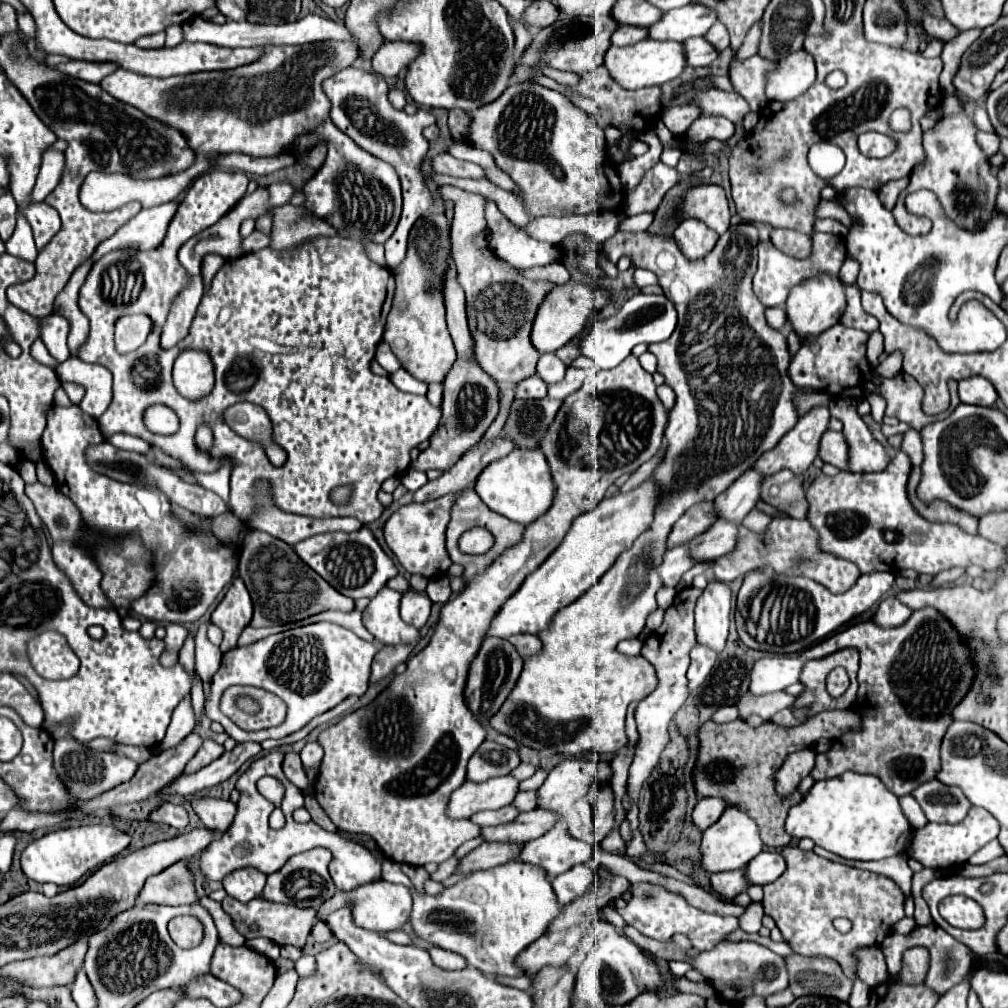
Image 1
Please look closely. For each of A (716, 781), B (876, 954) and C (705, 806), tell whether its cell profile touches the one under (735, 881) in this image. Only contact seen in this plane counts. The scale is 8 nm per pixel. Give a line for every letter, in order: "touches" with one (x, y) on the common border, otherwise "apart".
A: apart
B: apart
C: apart

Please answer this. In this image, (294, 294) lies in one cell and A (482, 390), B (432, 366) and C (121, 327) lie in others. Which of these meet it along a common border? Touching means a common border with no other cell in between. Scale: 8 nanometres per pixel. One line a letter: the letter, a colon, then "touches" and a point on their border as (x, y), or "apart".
A: touches (437, 424)
B: touches (392, 297)
C: touches (140, 345)

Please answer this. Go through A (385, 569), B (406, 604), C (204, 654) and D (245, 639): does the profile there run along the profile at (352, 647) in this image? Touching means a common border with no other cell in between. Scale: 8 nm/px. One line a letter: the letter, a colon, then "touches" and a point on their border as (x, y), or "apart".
A: apart
B: apart
C: touches (218, 669)
D: touches (252, 643)

